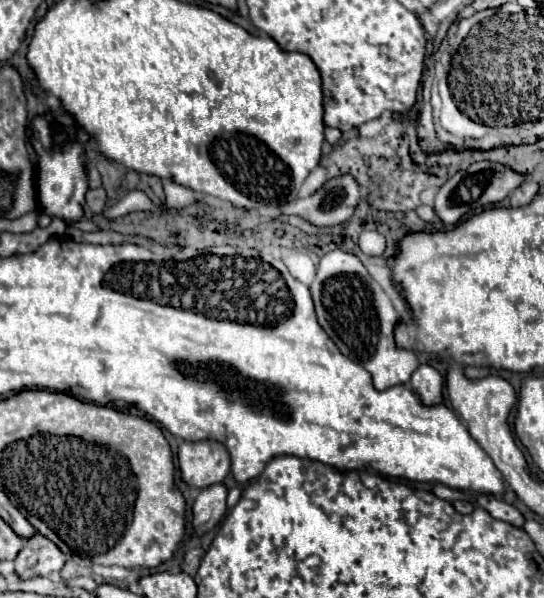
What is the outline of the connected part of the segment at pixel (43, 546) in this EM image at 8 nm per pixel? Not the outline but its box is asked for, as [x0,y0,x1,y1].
[16,534,66,580]

